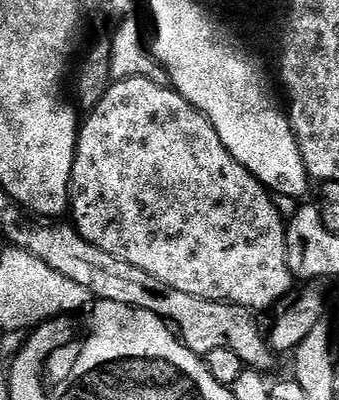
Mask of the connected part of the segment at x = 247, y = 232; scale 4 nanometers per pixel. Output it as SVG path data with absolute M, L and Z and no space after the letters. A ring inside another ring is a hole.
M120 79L112 82L99 104L90 108L88 115L91 116L82 120L79 129L69 204L73 226L81 233L81 237L85 237L85 241L97 245L97 249L105 249L105 253L113 253L113 257L121 257L121 261L129 261L129 265L137 265L137 269L145 269L145 273L153 273L153 277L165 281L165 285L173 289L181 289L181 293L193 293L193 297L241 305L256 313L263 313L266 307L281 302L290 293L293 276L287 255L285 217L277 209L272 192L257 177L253 177L253 173L249 173L249 169L241 165L241 161L237 161L233 153L225 149L225 145L221 145L221 137L217 137L217 129L213 129L209 117L189 105L189 101L178 95L174 87L162 87L155 79Z

